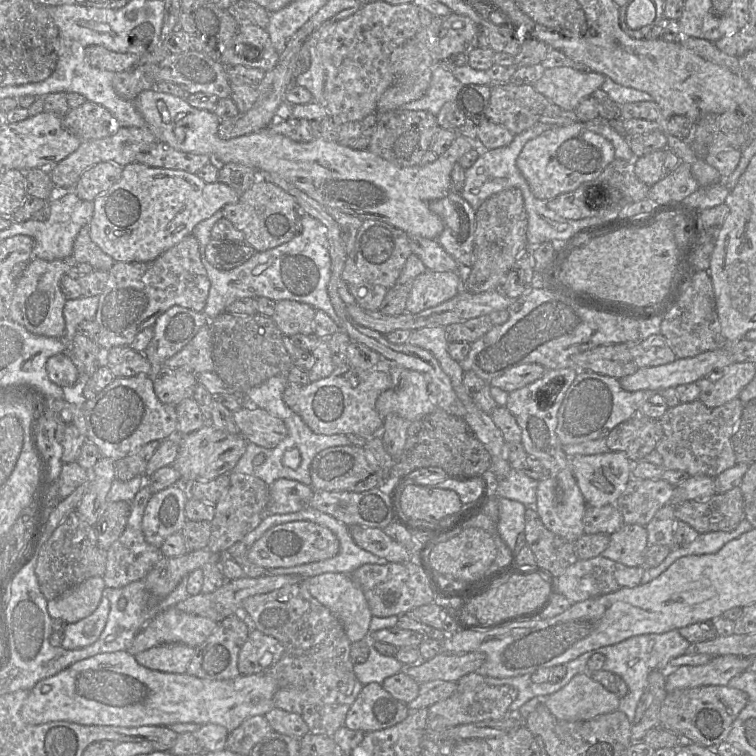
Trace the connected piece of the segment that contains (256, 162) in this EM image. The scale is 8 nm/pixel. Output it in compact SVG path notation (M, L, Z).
M154 88L142 91L134 100L146 126L158 141L183 152L209 155L217 164L238 163L256 171L275 173L306 193L323 207L332 207L358 217L361 220L380 220L386 222L408 236L437 240L444 229L443 220L429 209L433 200L444 198L452 190L451 172L460 157L466 152L483 150L478 138L472 139L458 135L450 147L438 158L427 165L409 167L397 166L367 150L355 150L336 141L327 141L322 137L310 142L296 142L284 135L274 133L269 127L247 135L223 140L218 136L221 119L213 112L191 106L184 98L160 92Z

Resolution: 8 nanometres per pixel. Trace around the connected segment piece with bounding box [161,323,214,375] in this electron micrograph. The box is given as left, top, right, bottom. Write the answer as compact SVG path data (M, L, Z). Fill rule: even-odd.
M210 323L202 326L194 338L161 367L185 368L195 375L214 371L213 340Z

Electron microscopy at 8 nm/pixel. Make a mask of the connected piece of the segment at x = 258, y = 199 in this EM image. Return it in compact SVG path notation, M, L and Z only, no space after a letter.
M258 179L249 189L240 194L239 201L223 208L224 217L244 233L245 242L257 252L280 246L296 236L296 220L299 207L295 198L281 187Z

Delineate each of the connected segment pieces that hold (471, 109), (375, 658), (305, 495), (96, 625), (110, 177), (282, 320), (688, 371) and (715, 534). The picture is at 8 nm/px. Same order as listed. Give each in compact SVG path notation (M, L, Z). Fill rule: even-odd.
M463 85L455 103L466 119L480 122L486 118L486 110L491 95L490 85Z
M370 638L367 639L367 645L369 646L368 659L361 664L355 664L353 671L357 679L366 685L371 682L382 683L384 679L400 672L402 663L399 662L395 656L384 656L380 654L373 645L374 642L370 642Z
M280 478L269 487L268 514L288 514L309 506L314 489L296 480Z
M103 596L91 615L66 625L63 632L62 647L67 650L75 650L96 642L105 627L109 610L109 600Z
M101 162L85 170L75 187L71 189L77 196L86 201L91 201L106 192L122 176L123 167L111 162Z
M281 300L276 303L272 319L283 335L291 337L295 334L313 334L315 314L316 309L308 304Z
M727 343L722 349L706 351L689 358L676 358L659 366L638 368L633 374L620 378L619 383L622 389L629 392L638 390L659 392L682 384L694 383L715 369L721 369L731 363Z
M744 518L732 531L713 531L699 534L697 538L687 546L675 546L658 566L644 569L641 584L648 583L658 577L678 558L687 555L716 553L727 542L741 536L743 533L748 532L752 528L753 526L751 523Z

